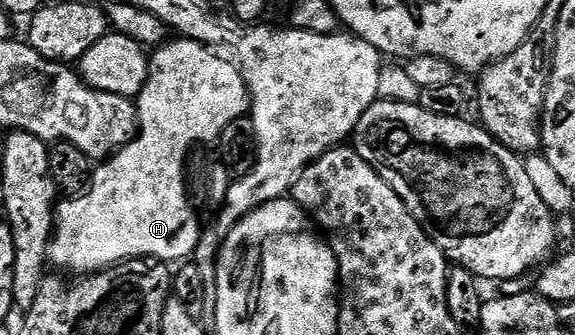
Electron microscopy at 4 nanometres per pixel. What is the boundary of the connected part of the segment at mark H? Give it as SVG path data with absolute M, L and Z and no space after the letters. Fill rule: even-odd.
M173 38L160 45L149 56L149 77L143 86L143 90L135 97L135 107L137 109L137 118L135 121L137 128L137 137L130 144L125 144L116 149L104 162L98 163L92 169L88 185L84 192L74 195L72 198L65 198L56 205L55 219L53 221L53 238L49 242L48 263L57 268L66 268L73 274L92 274L100 272L102 268L112 268L113 265L122 263L126 260L135 260L138 258L160 258L165 262L174 262L173 260L184 261L192 257L196 250L197 243L200 241L203 233L203 226L197 221L197 216L193 213L194 205L190 199L190 189L187 187L185 173L186 159L194 151L193 144L209 144L220 137L221 131L231 122L235 122L239 117L246 115L250 111L249 87L245 84L245 79L241 76L241 69L236 63L224 60L221 56L197 56L199 46L194 40L184 38Z

